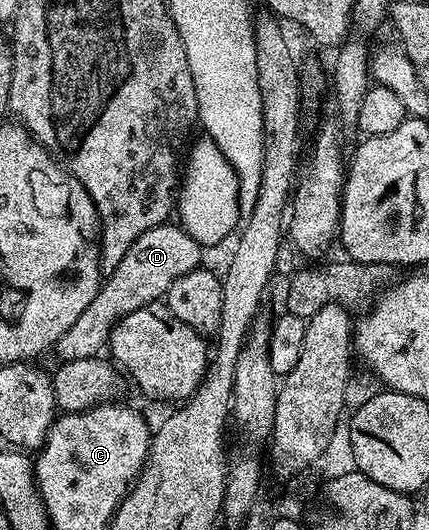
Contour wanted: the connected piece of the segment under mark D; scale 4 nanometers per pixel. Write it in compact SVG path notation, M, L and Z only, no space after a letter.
M175 223L158 225L145 231L145 235L137 235L129 251L125 251L121 263L117 263L117 267L106 274L97 295L93 295L93 303L81 311L81 319L77 319L77 323L73 323L73 327L69 327L69 331L57 339L53 353L59 356L60 362L89 359L102 354L110 342L116 323L125 319L125 315L166 298L169 287L175 280L204 264L203 253L204 246L197 244Z

